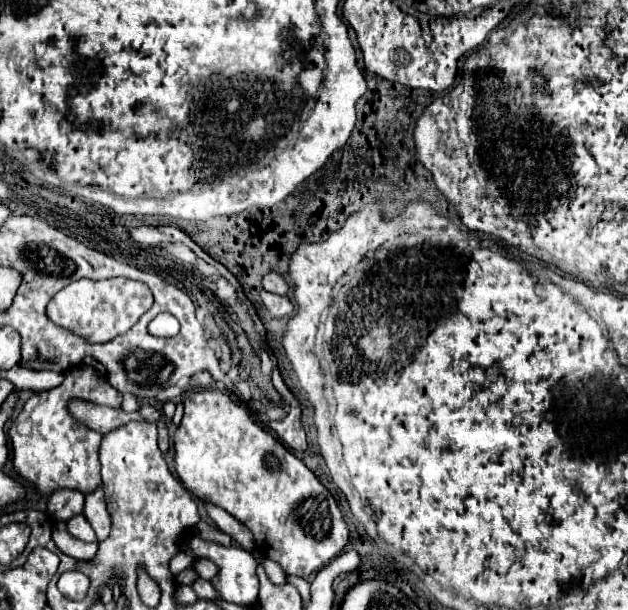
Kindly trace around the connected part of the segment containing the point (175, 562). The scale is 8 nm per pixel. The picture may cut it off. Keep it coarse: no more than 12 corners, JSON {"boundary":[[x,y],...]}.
{"boundary":[[180,552],[170,561],[170,571],[176,577],[190,568],[195,558]]}

